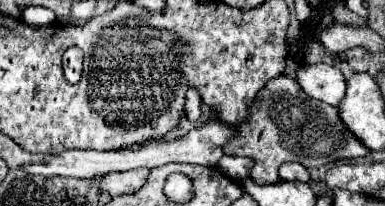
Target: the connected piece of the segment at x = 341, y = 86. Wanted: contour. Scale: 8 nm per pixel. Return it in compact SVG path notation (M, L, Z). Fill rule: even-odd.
M325 63L299 67L297 81L303 87L303 91L309 93L313 99L319 99L335 107L343 101L347 89L343 73L335 65L325 65Z

